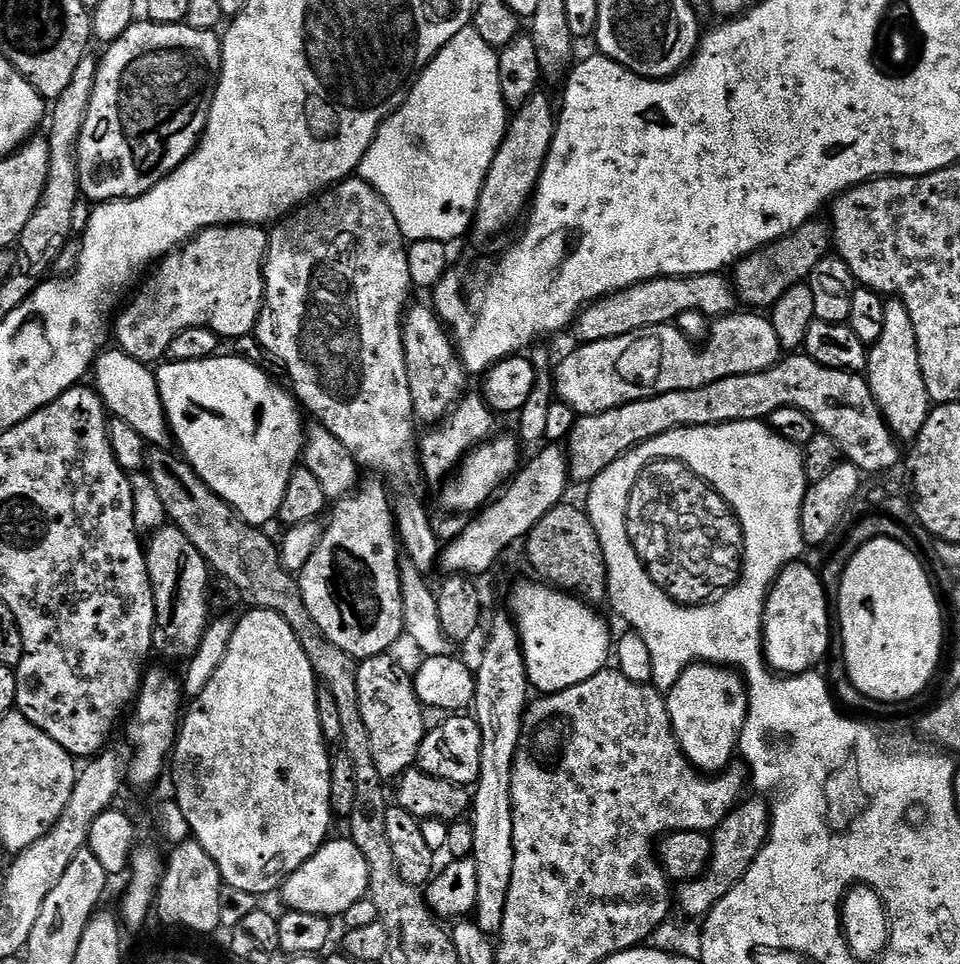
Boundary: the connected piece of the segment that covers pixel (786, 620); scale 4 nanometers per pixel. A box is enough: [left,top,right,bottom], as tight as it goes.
[764,562,830,676]

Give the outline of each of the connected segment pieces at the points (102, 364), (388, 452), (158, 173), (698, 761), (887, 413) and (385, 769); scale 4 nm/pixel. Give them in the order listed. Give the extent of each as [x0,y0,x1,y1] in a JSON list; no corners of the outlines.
[[94,351,174,448],[254,178,442,574],[78,22,222,202],[666,662,748,774],[866,298,934,441],[357,655,424,781]]

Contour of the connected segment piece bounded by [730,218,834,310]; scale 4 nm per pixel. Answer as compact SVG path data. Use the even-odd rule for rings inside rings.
M813 218L798 226L798 230L778 238L765 248L751 252L735 264L730 276L739 303L752 310L771 309L778 298L786 294L786 290L805 283L814 266L818 266L818 262L822 262L822 258L826 258L833 248L831 227L825 221L823 224L820 218Z

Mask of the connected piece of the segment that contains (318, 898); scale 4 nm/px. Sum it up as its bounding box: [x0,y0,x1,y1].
[278,838,370,918]

